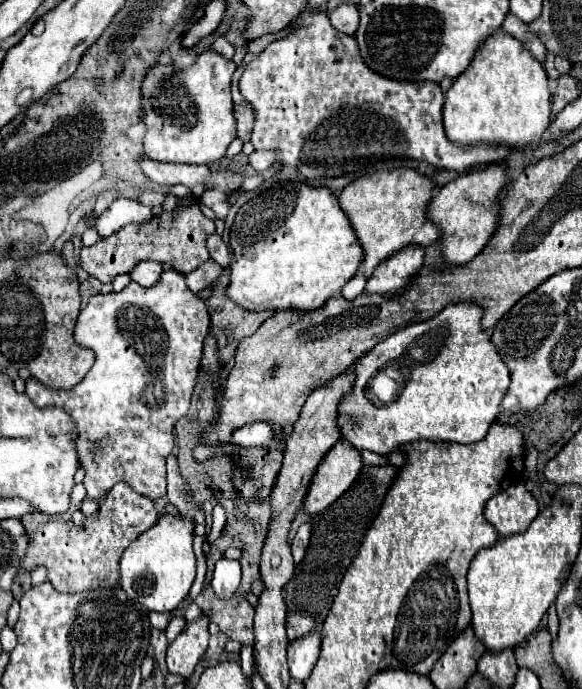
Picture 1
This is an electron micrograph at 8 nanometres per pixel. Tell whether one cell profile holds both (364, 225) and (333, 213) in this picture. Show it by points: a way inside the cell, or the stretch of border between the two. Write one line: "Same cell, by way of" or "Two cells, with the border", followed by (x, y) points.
Two cells, with the border (338, 196), (339, 204), (349, 217), (356, 235), (360, 238), (364, 248), (365, 257), (363, 262), (361, 262), (360, 269)

